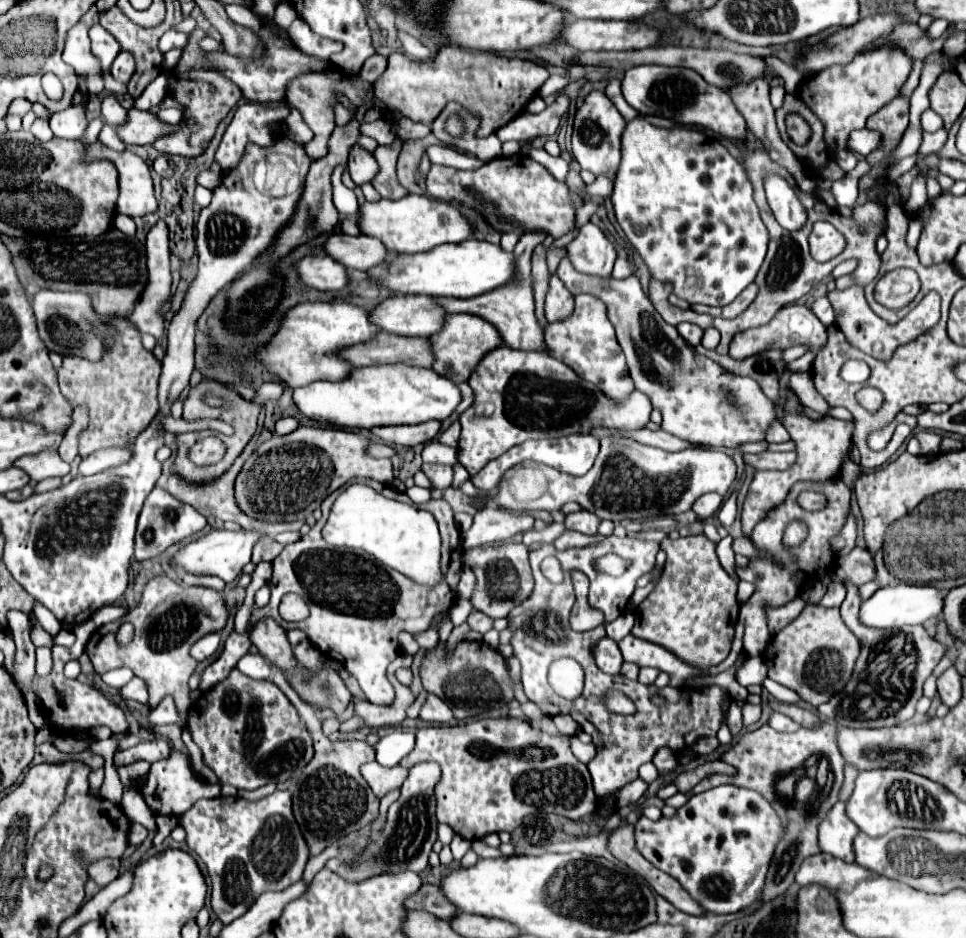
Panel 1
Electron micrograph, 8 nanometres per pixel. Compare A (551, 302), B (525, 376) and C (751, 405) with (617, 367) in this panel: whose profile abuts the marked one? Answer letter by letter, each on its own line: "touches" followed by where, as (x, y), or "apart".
A: touches (568, 316)
B: touches (587, 379)
C: touches (614, 331)

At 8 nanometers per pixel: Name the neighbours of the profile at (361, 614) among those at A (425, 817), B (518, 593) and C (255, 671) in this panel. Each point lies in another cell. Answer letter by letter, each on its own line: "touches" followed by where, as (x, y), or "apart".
A: apart
B: touches (461, 556)
C: touches (240, 658)

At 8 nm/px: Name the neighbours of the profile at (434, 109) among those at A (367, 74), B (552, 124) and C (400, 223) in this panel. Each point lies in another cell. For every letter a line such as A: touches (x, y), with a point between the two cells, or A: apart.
A: touches (383, 73)
B: touches (510, 120)
C: apart

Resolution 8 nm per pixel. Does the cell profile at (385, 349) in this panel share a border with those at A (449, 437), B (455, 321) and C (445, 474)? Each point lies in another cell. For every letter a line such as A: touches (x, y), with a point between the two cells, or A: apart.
A: apart
B: touches (432, 352)
C: apart

